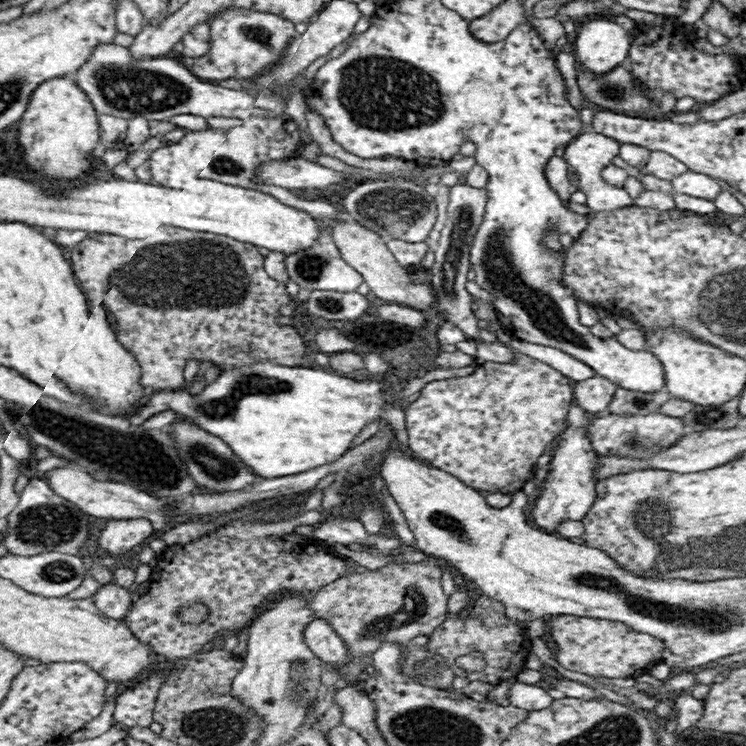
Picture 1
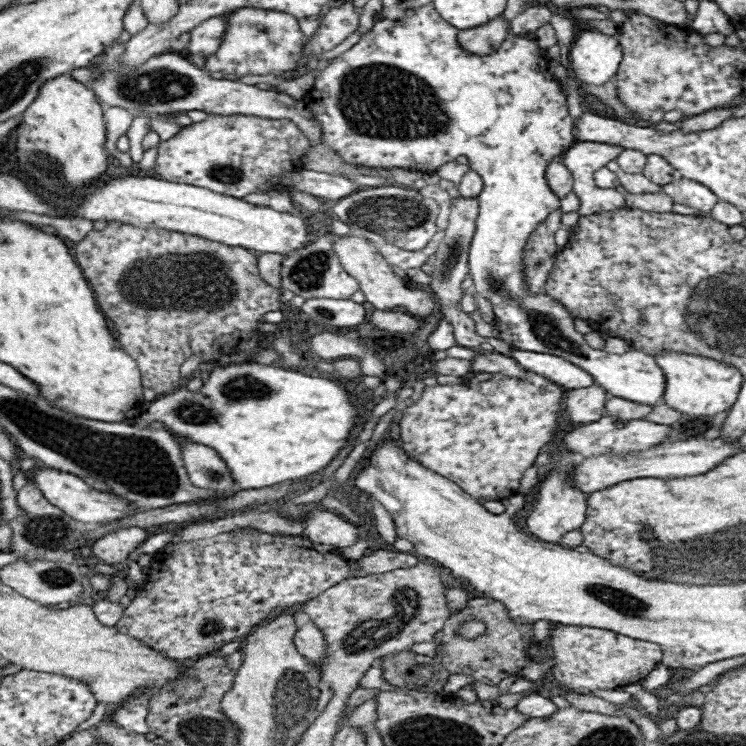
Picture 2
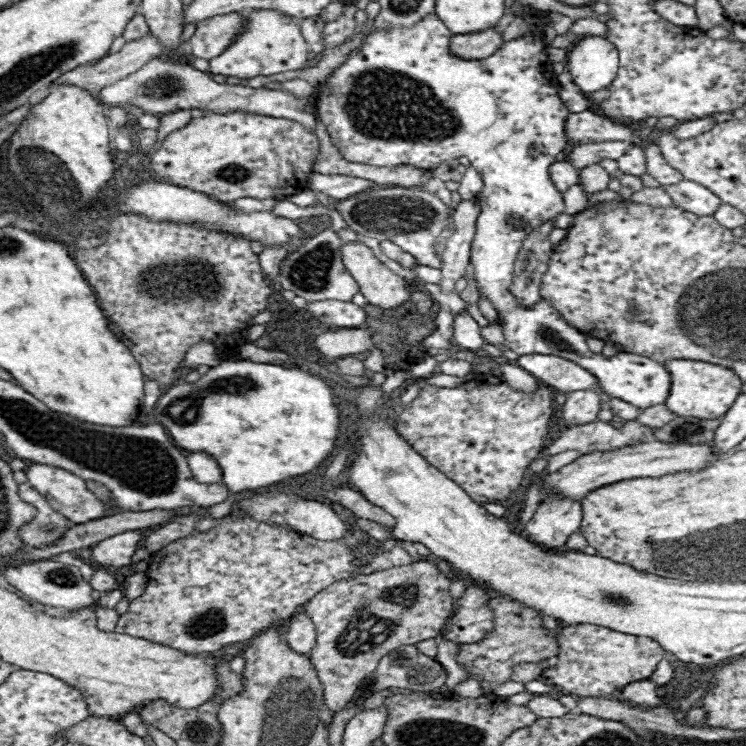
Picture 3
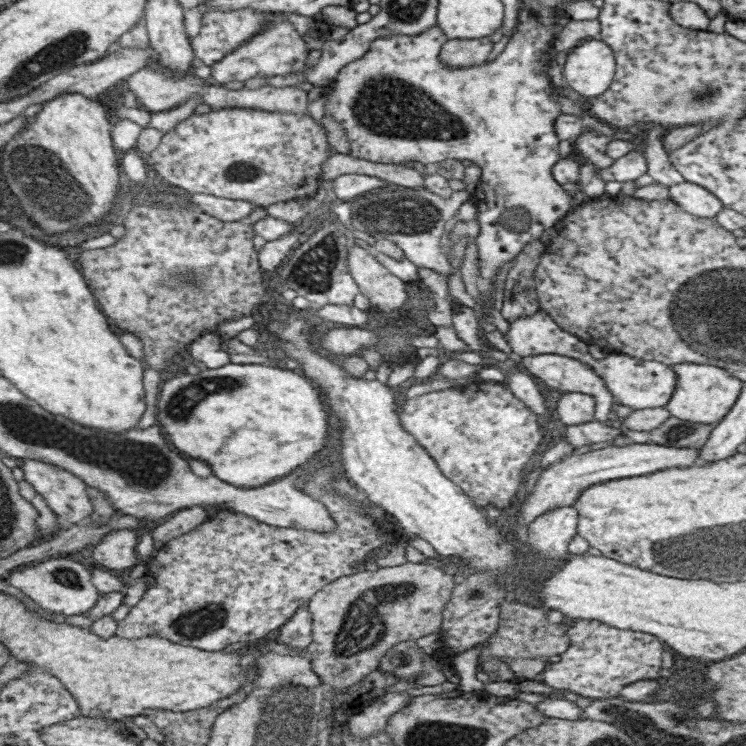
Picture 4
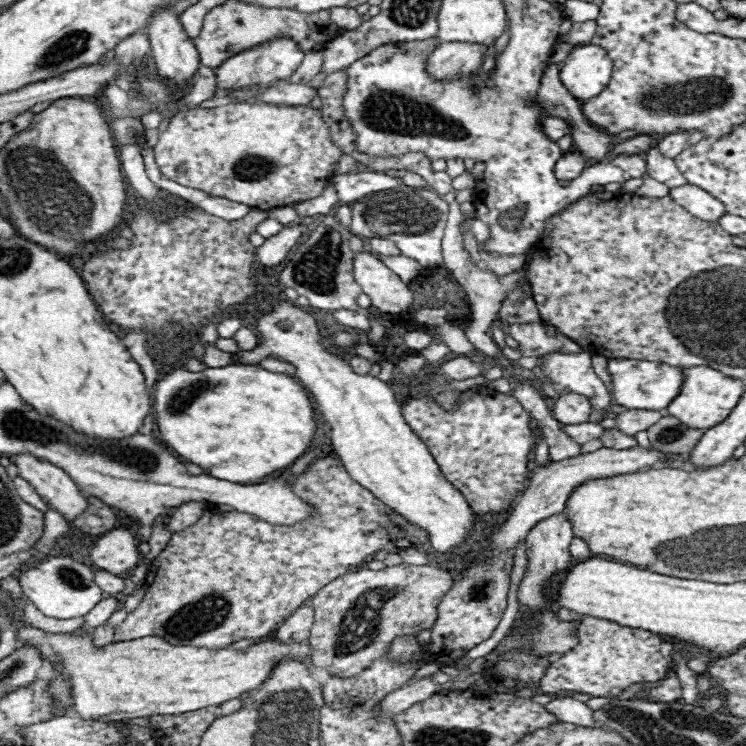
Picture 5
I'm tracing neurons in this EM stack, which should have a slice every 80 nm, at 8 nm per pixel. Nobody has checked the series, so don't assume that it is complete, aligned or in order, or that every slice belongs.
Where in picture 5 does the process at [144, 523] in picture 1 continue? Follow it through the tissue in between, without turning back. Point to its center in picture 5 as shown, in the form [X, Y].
[115, 552]

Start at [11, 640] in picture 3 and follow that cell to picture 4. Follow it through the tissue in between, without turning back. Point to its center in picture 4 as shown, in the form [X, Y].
[113, 679]

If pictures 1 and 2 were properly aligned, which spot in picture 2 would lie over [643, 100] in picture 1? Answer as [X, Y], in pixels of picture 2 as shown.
[638, 107]

